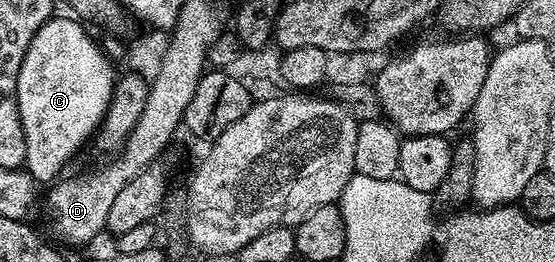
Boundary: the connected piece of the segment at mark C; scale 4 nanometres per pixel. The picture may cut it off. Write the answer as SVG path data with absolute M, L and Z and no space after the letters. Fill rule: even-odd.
M52 16L37 30L17 77L17 110L24 129L24 169L38 184L53 183L77 156L78 149L95 137L116 81L113 65L101 45L90 38L81 21L65 17Z

